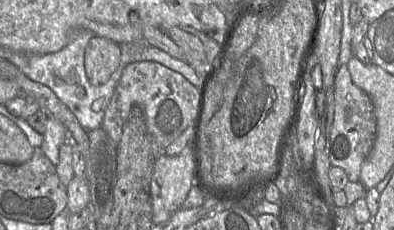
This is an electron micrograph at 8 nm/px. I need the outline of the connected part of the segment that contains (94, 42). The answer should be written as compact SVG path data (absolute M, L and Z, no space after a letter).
M92 37L85 49L84 59L85 71L90 84L104 85L117 70L120 60L119 44L104 37Z

